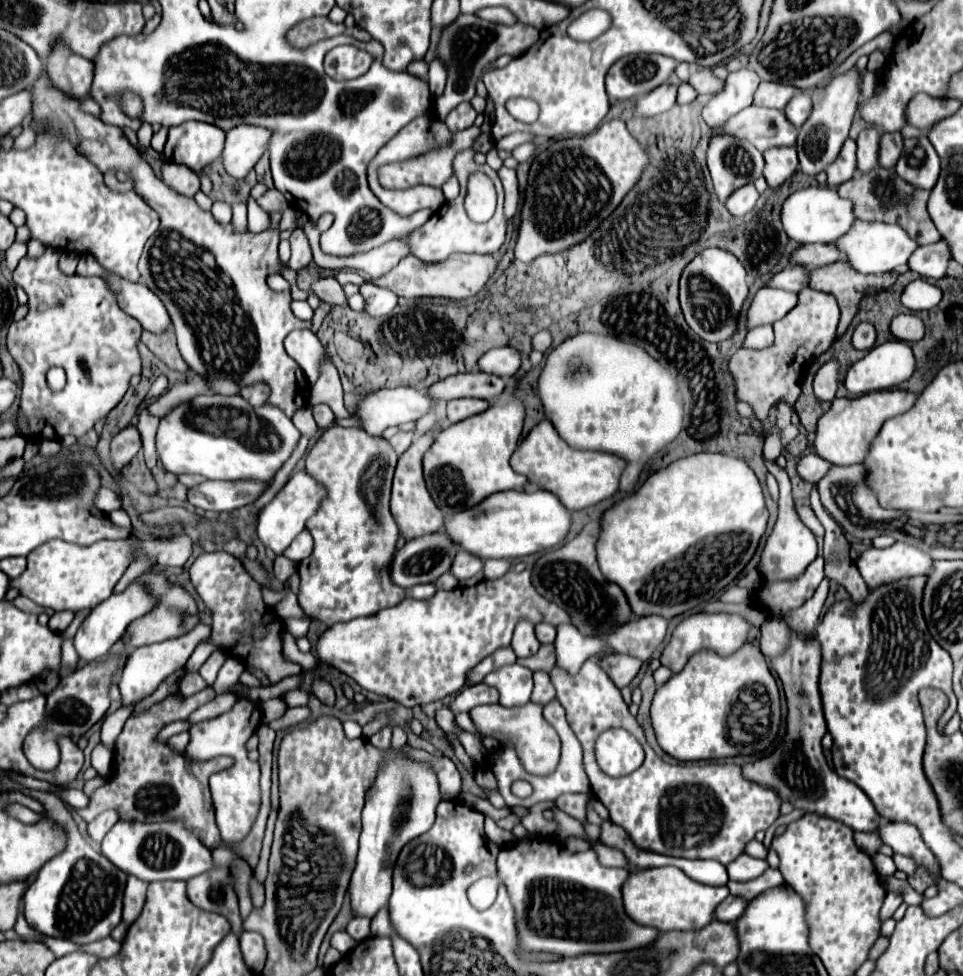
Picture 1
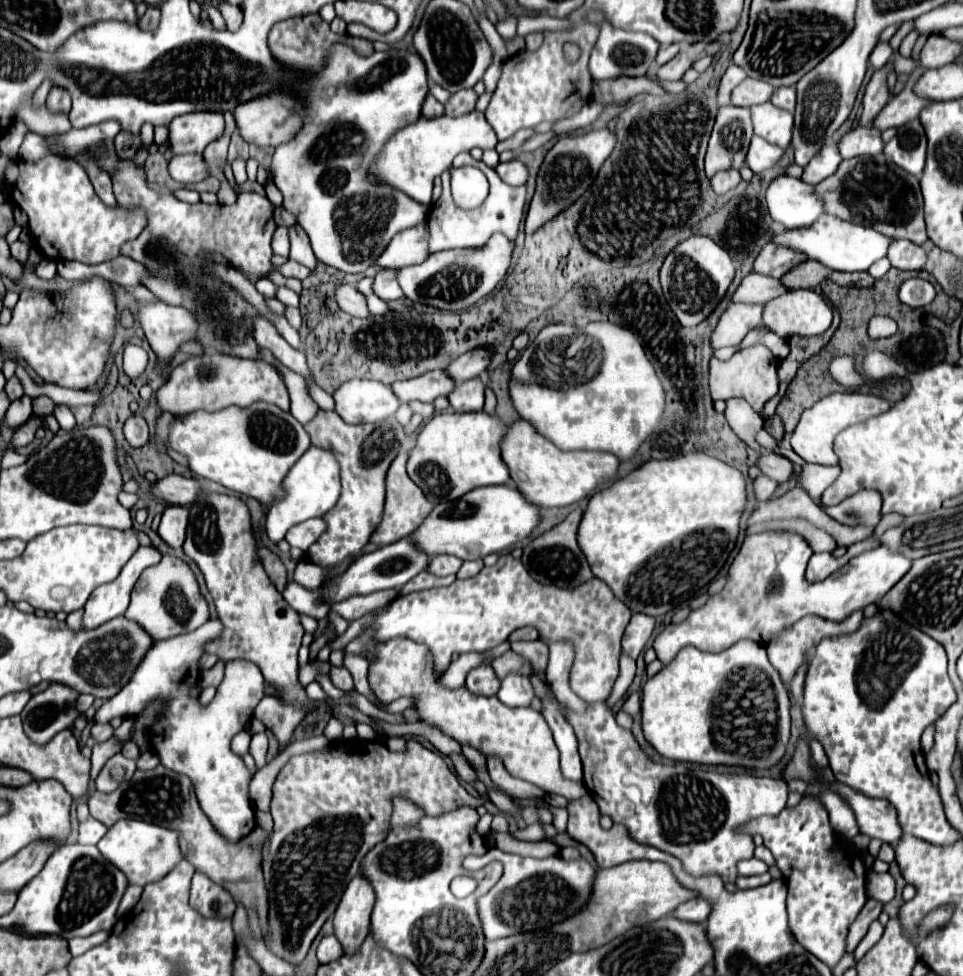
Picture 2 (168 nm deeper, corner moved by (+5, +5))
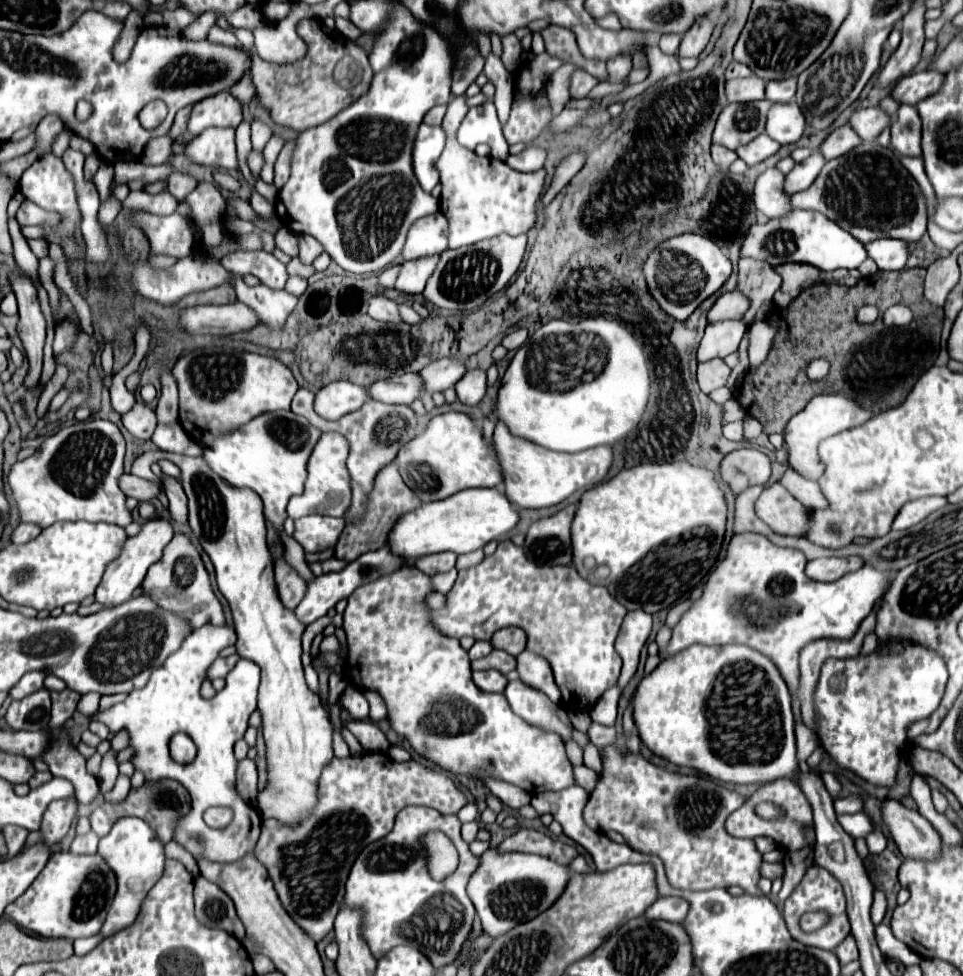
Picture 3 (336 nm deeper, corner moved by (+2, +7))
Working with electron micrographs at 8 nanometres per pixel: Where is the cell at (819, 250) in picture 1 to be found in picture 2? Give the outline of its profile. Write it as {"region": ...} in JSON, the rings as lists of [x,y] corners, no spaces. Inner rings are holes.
{"region":[[[767,244],[763,248],[763,252],[757,256],[753,270],[755,272],[761,272],[761,274],[769,274],[773,278],[781,278],[791,268],[803,264],[805,260],[809,260],[809,258],[803,252],[797,252],[797,250],[787,248],[787,246]]]}

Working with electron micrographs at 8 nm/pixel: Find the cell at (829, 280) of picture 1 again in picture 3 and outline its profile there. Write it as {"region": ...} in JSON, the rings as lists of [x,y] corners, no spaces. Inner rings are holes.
{"region":[[[780,264],[776,272],[782,276],[782,286],[774,294],[774,302],[780,308],[786,308],[788,302],[794,300],[808,286],[826,282],[826,274],[810,264]]]}

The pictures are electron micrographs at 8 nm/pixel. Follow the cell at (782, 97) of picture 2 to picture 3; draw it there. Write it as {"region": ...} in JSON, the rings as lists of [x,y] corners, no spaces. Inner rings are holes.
{"region":[[[796,78],[766,82],[766,98],[770,98],[772,102],[792,102],[794,90],[796,90]]]}

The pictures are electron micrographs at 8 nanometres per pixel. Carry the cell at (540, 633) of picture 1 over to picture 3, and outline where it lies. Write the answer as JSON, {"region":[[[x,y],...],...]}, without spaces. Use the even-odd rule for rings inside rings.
{"region":[[[500,628],[490,638],[490,644],[498,650],[504,650],[504,652],[516,656],[526,648],[526,634],[520,628]]]}

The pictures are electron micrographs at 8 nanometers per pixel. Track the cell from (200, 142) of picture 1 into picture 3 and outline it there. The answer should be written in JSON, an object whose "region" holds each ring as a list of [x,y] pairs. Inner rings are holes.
{"region":[[[230,92],[214,94],[214,98],[200,100],[190,116],[188,132],[198,136],[208,126],[238,126],[242,122],[242,104]]]}

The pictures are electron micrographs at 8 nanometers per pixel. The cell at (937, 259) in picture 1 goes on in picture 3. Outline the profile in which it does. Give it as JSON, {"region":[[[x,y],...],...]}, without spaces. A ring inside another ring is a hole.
{"region":[[[880,238],[866,244],[866,252],[880,270],[902,270],[908,258],[908,244],[894,238]]]}

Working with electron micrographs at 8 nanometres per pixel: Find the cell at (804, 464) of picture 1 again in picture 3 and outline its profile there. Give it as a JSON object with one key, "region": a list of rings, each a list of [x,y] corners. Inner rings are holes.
{"region":[[[734,450],[720,462],[722,482],[730,486],[732,494],[738,496],[748,486],[766,484],[770,478],[770,460],[760,450]]]}

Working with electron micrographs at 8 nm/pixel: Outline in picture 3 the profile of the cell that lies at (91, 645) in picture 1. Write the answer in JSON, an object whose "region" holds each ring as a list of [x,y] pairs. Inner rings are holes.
{"region":[[[164,518],[146,520],[140,526],[140,532],[136,536],[126,538],[126,542],[124,542],[124,546],[120,550],[120,556],[116,560],[112,560],[110,566],[106,566],[104,578],[96,588],[96,602],[102,602],[106,606],[118,606],[118,604],[130,600],[132,592],[142,584],[150,564],[160,560],[162,550],[168,546],[172,536],[174,536],[174,524],[170,520],[164,520]]]}

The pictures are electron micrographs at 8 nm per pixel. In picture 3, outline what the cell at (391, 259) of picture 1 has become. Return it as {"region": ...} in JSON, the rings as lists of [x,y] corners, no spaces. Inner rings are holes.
{"region":[[[442,212],[430,214],[426,218],[420,218],[414,222],[414,226],[408,232],[402,258],[414,260],[422,258],[426,254],[440,254],[448,248],[448,220]]]}

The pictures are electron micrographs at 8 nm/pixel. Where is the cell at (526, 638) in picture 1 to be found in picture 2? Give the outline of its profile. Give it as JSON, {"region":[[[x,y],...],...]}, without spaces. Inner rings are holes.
{"region":[[[515,640],[515,642],[511,642],[511,650],[529,658],[531,664],[535,666],[535,670],[545,670],[545,666],[547,666],[547,644],[543,640],[535,640],[535,642]]]}

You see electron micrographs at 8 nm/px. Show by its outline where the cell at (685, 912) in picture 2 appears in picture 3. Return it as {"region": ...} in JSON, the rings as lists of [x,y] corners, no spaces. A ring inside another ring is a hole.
{"region":[[[658,898],[652,906],[646,908],[644,918],[650,920],[668,920],[668,922],[682,922],[688,912],[688,902],[682,898]]]}

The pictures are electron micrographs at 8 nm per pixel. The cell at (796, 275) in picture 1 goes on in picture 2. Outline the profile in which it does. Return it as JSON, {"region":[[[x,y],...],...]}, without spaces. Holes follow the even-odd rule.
{"region":[[[751,272],[743,278],[739,288],[733,294],[733,302],[769,302],[777,296],[781,296],[787,288],[781,280],[771,278],[767,274]]]}

